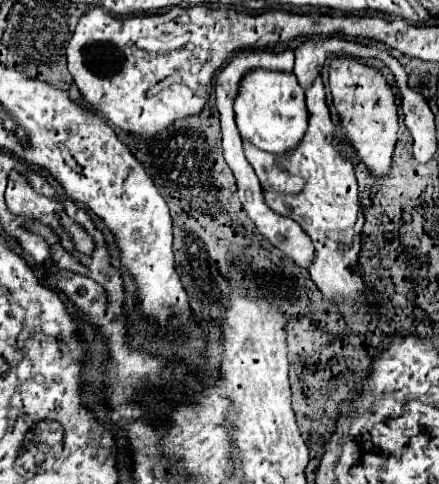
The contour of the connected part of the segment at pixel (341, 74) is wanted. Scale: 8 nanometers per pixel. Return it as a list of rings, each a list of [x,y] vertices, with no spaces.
[[[344,56],[332,60],[330,64],[330,92],[346,136],[344,144],[358,154],[358,160],[376,178],[386,178],[390,172],[396,134],[398,134],[396,100],[386,78],[376,68],[370,68],[356,58]]]

